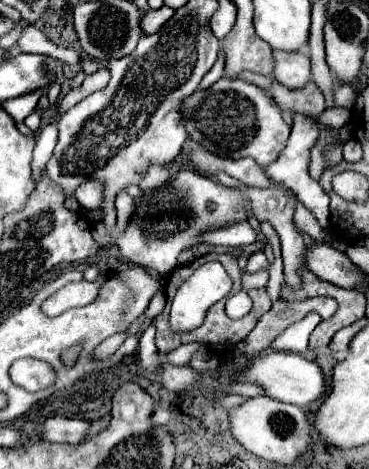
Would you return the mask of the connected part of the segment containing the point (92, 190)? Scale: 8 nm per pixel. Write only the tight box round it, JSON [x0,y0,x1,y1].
[76,180,104,210]

